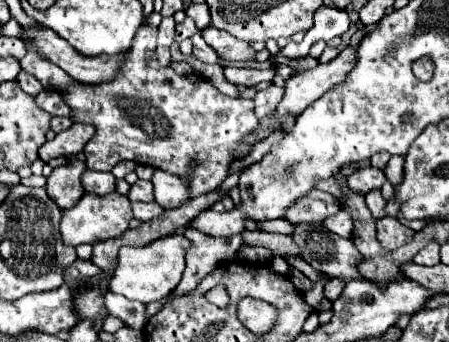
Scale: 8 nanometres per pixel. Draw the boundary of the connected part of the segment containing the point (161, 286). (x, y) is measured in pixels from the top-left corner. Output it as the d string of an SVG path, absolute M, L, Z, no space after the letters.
M179 234L165 236L157 242L151 242L149 246L141 246L141 248L123 246L119 250L119 262L117 262L115 274L109 282L109 290L125 296L129 300L143 302L143 304L169 296L175 290L175 286L179 284L181 274L185 270L185 246L191 246L191 242Z

